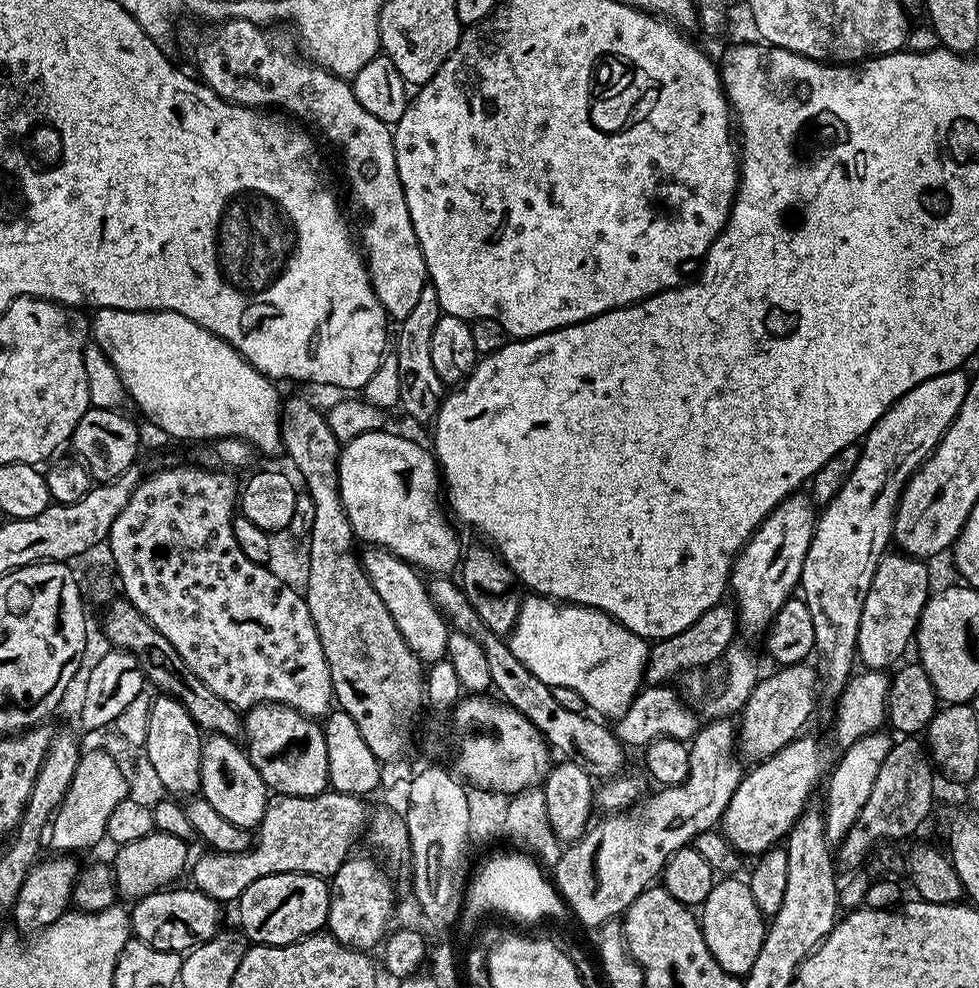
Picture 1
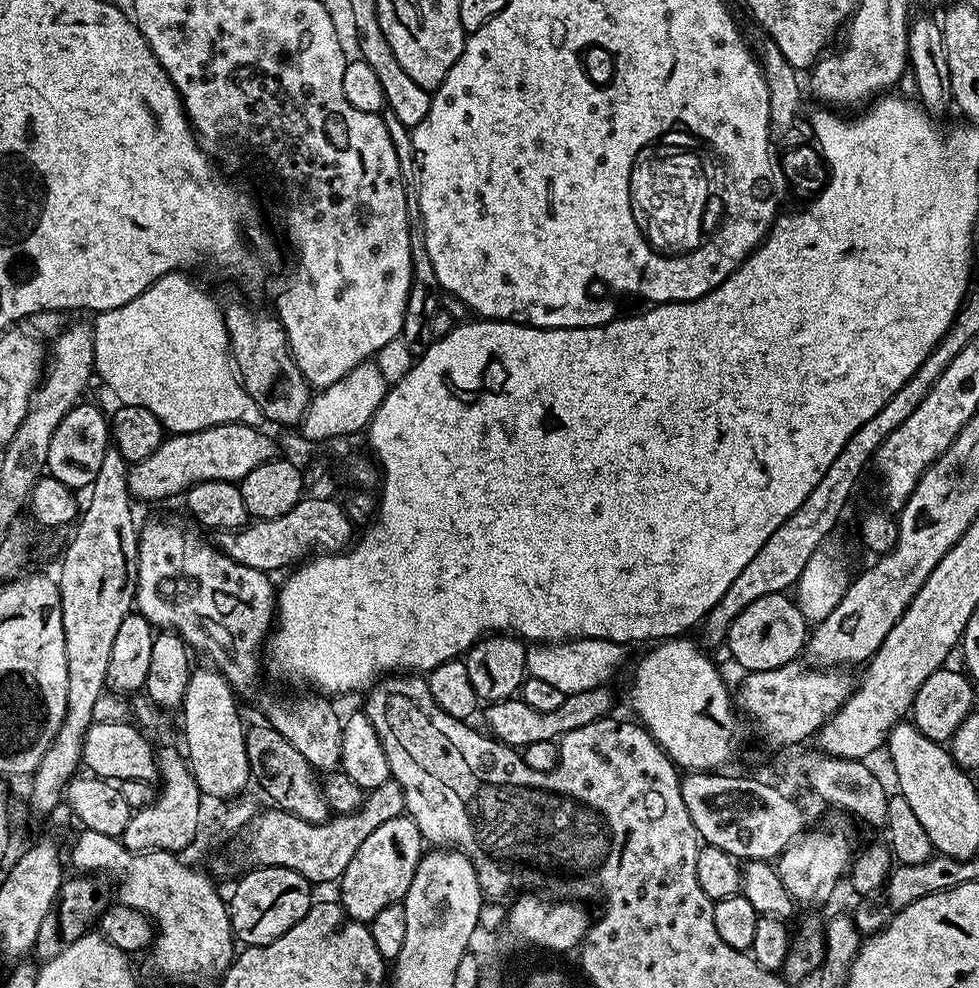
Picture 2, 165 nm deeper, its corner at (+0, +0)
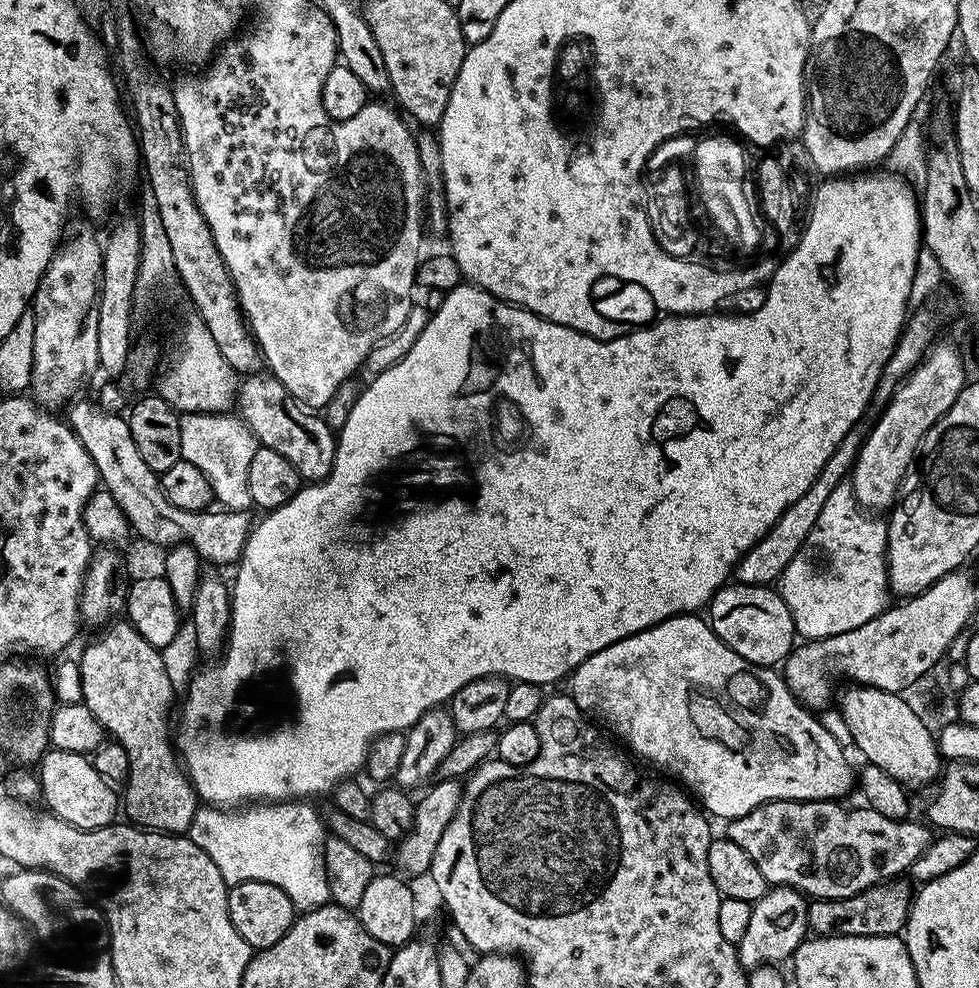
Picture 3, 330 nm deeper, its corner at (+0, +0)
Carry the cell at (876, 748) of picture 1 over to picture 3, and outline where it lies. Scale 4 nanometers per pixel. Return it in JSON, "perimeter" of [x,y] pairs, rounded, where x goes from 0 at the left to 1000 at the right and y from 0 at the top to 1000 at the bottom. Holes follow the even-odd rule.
{"perimeter":[[[792,896],[784,901],[782,906],[772,911],[768,916],[765,936],[758,947],[758,953],[753,956],[756,976],[762,982],[767,982],[776,976],[795,976],[798,975],[797,972],[804,973],[813,964],[814,957],[824,948],[826,940],[825,916],[821,905],[811,902],[805,896]]]}

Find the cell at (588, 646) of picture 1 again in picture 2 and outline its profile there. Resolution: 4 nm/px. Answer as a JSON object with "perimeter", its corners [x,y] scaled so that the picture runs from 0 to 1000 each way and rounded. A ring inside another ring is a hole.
{"perimeter":[[[581,648],[567,652],[552,650],[539,656],[539,684],[554,686],[554,690],[559,690],[578,702],[598,700],[622,691],[621,687],[628,682],[629,675],[637,668],[637,660],[638,653],[628,652],[625,648]]]}

